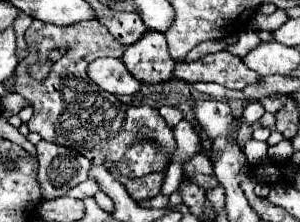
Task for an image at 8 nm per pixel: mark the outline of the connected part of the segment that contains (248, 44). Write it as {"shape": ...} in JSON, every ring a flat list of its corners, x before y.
{"shape":[[245,30,245,32,241,32,239,42,233,44,233,46,227,46,227,50,229,50,231,54,235,54,235,56,245,56,245,54,247,54,249,50,253,50,259,42,261,42,261,40,257,38,257,34,253,34,251,30]]}

